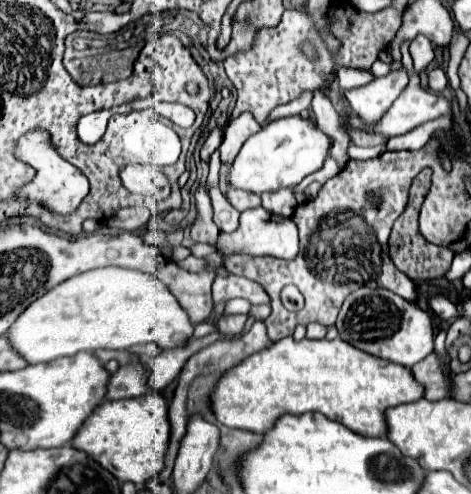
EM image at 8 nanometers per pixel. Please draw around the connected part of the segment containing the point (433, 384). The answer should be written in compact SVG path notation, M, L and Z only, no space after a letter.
M435 352L423 358L419 364L411 368L413 376L425 386L427 400L443 400L451 398L451 372L449 364L441 360Z

